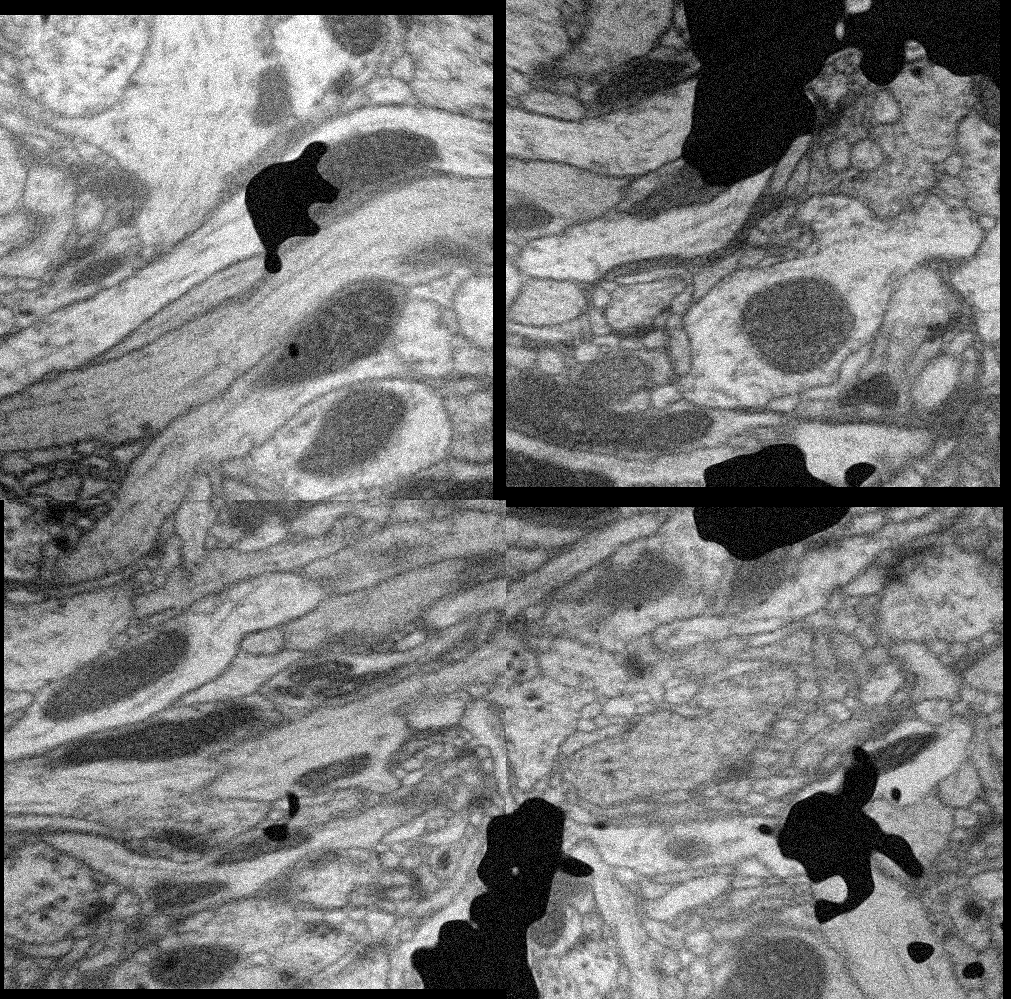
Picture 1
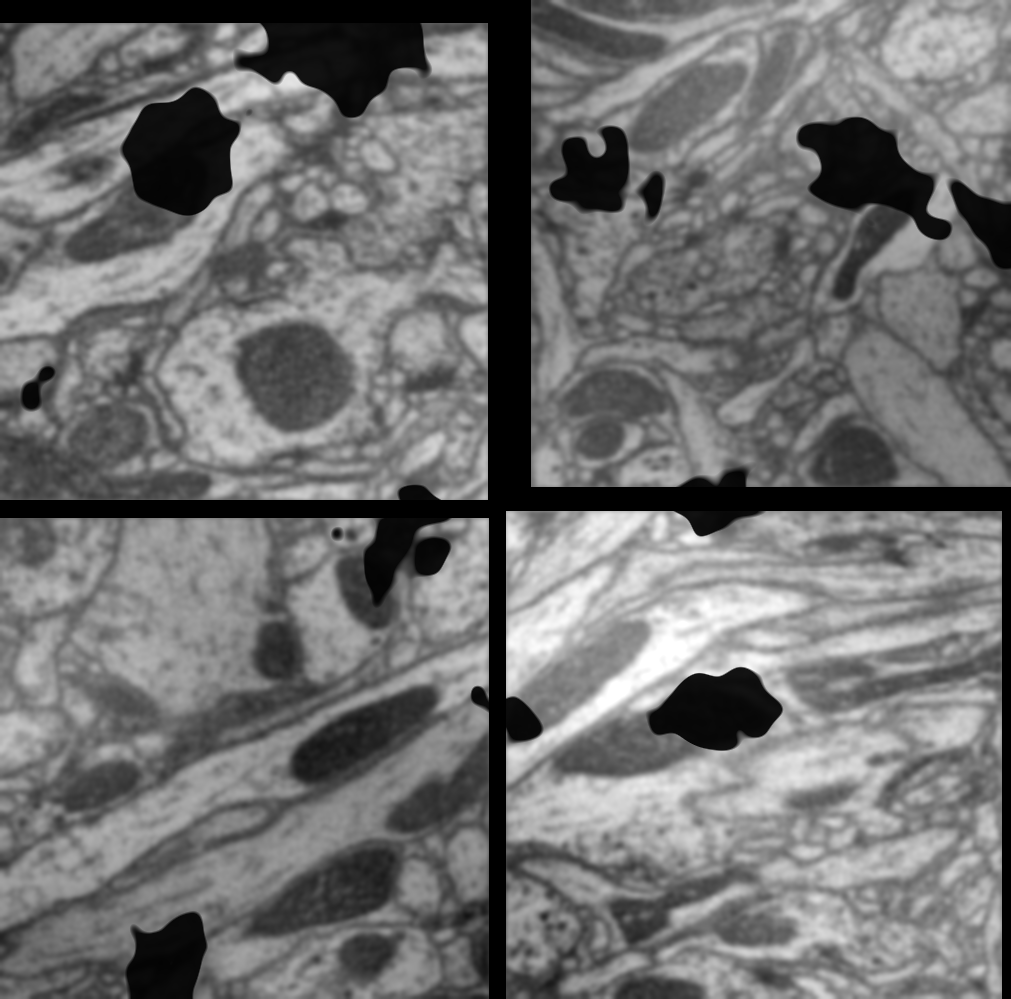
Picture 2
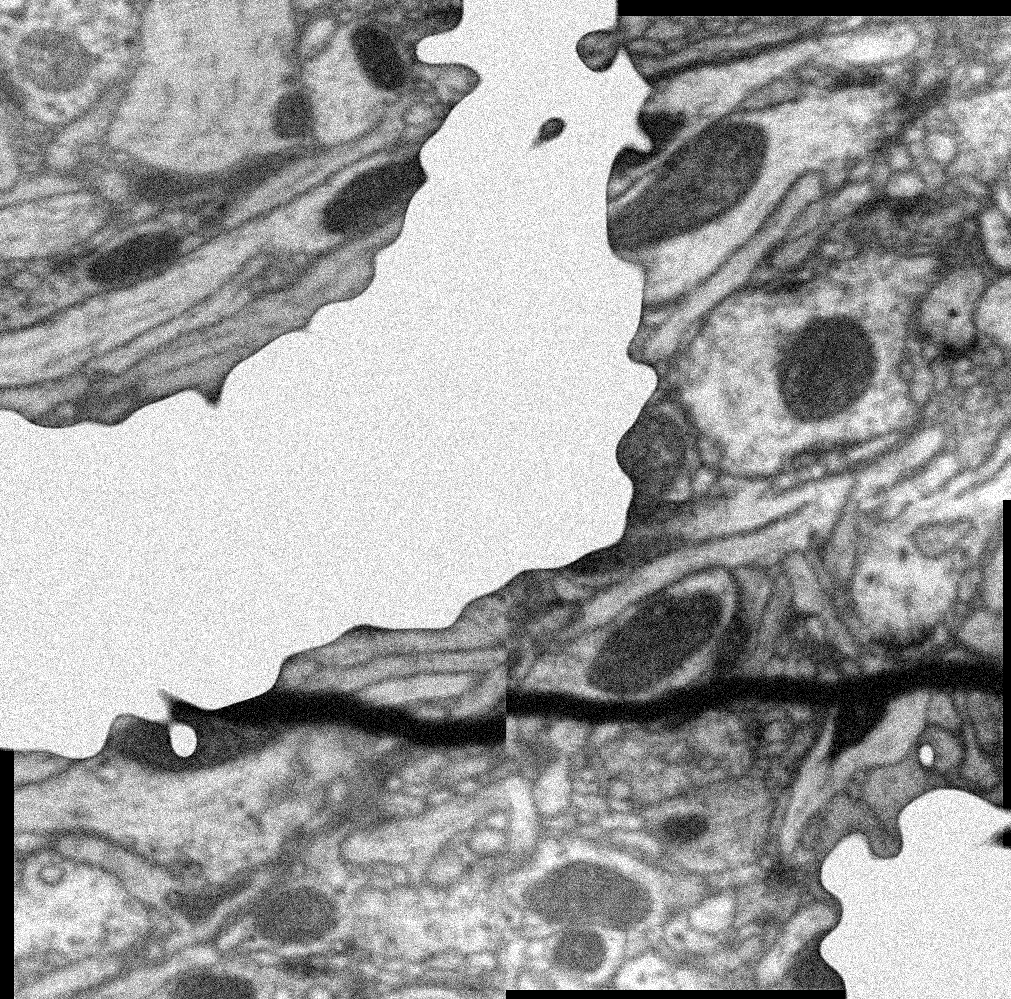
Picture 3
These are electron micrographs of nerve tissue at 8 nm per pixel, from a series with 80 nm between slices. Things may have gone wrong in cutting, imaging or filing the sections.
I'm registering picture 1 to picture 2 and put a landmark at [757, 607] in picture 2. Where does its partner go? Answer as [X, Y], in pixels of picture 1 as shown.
[263, 619]

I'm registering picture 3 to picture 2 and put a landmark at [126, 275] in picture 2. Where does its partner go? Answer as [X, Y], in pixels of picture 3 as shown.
[660, 260]

